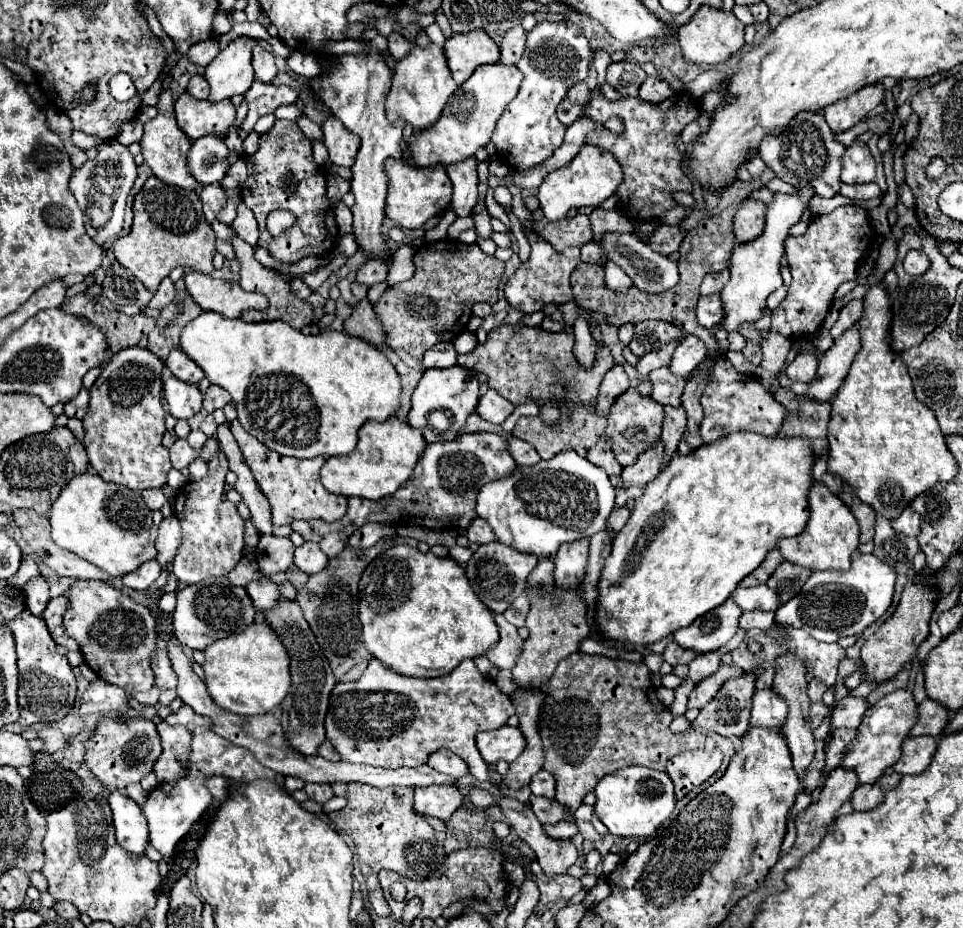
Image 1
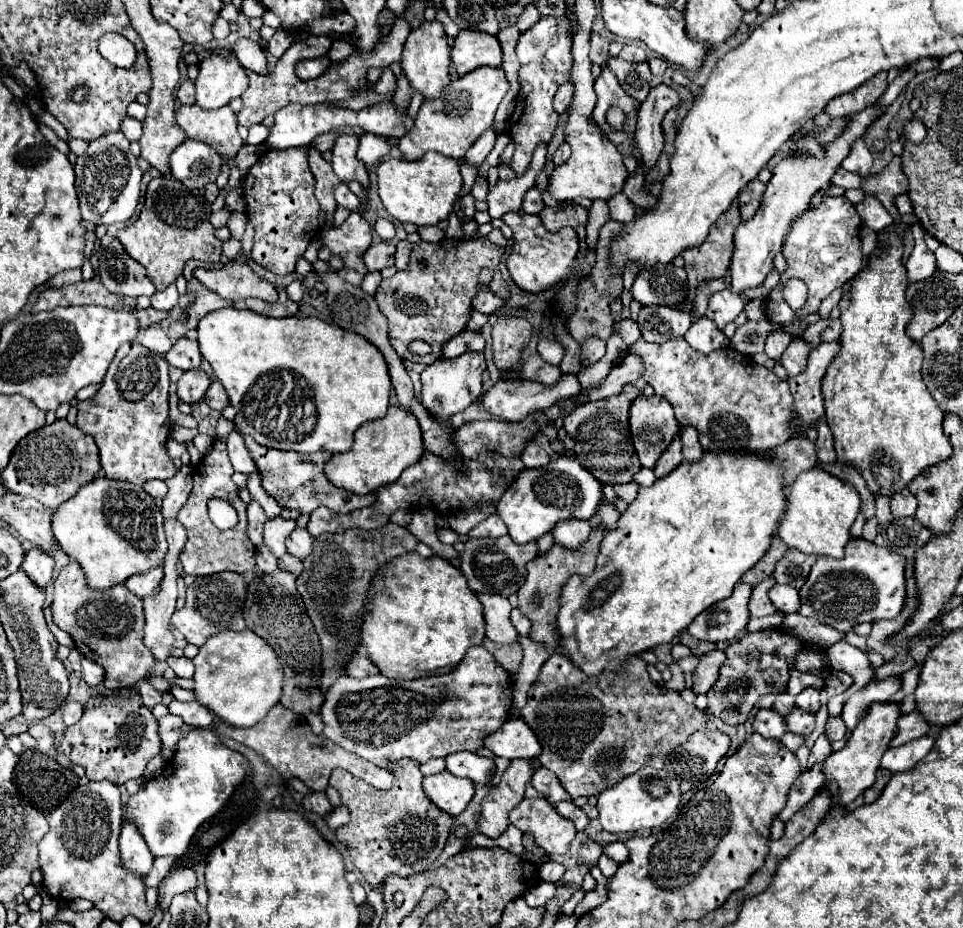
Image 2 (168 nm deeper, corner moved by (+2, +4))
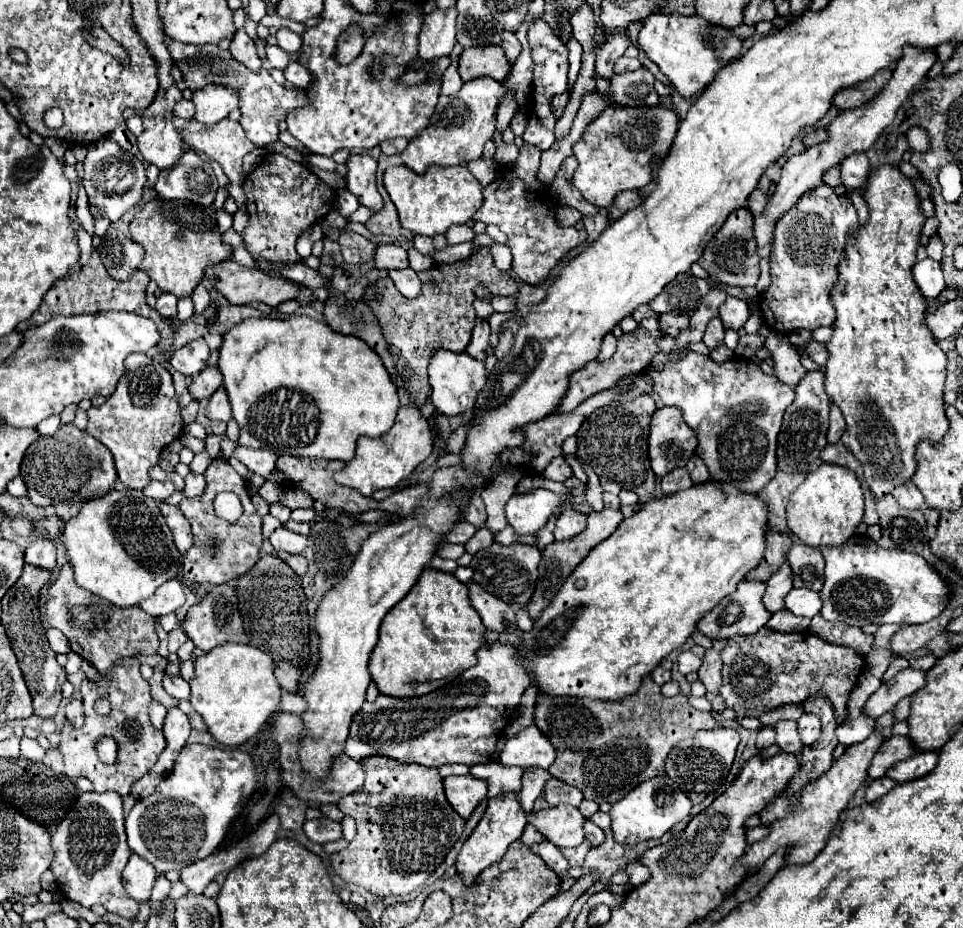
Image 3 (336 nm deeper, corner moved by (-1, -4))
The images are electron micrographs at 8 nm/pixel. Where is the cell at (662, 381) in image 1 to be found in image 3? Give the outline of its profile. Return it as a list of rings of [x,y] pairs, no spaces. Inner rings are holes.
[[[688,351],[684,357],[670,353],[656,353],[650,361],[646,375],[652,379],[652,391],[658,393],[664,405],[676,405],[684,411],[684,421],[696,433],[696,453],[702,457],[710,475],[720,481],[732,481],[742,491],[758,493],[778,471],[776,437],[782,427],[782,415],[794,399],[794,389],[780,383],[776,377],[766,375],[758,365],[744,359],[728,359],[716,363],[708,355]]]

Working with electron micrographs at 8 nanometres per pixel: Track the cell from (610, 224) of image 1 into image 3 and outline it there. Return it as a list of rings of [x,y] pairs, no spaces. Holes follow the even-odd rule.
[[[570,155],[570,157],[566,157],[566,159],[562,161],[562,165],[560,165],[558,173],[556,173],[556,179],[554,179],[554,183],[552,183],[552,191],[556,193],[556,199],[558,199],[562,205],[568,205],[568,207],[572,207],[572,209],[578,209],[578,211],[580,211],[582,215],[586,215],[586,217],[594,217],[594,215],[598,213],[598,207],[586,203],[584,197],[582,197],[582,195],[574,189],[574,185],[572,185],[572,173],[574,173],[576,165],[578,165],[578,161],[576,161],[574,155]]]

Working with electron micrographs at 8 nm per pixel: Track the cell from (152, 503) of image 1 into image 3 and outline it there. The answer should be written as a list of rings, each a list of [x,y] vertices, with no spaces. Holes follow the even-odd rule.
[[[150,481],[150,485],[144,489],[144,493],[156,501],[164,501],[174,493],[174,485],[170,481]]]

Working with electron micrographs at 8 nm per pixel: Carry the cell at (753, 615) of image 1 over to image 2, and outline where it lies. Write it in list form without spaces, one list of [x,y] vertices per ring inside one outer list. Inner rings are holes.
[[[767,577],[767,581],[761,581],[759,585],[753,587],[753,595],[751,595],[751,601],[749,601],[749,611],[751,611],[751,617],[765,617],[765,615],[771,615],[775,613],[775,605],[771,605],[771,599],[767,597],[769,589],[775,585],[775,577]]]

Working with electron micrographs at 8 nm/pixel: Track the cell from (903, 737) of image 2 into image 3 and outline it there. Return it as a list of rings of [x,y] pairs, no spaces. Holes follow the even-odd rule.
[[[892,735],[882,743],[878,753],[874,755],[870,769],[868,769],[868,775],[872,779],[884,777],[886,769],[890,769],[890,765],[894,765],[894,763],[898,763],[898,761],[902,761],[902,759],[914,755],[914,753],[916,753],[916,747],[912,745],[912,741],[908,737]]]

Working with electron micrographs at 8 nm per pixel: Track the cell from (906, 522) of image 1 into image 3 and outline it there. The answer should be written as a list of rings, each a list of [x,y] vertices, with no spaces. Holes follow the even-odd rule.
[[[908,481],[906,485],[900,485],[898,489],[894,489],[892,495],[894,495],[894,499],[898,501],[898,505],[902,509],[924,509],[926,507],[922,493],[918,491],[918,487],[912,481]]]

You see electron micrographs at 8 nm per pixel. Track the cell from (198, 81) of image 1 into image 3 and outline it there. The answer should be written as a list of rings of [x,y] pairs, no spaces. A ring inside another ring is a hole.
[[[186,99],[178,101],[176,107],[174,107],[174,115],[182,117],[182,119],[192,119],[194,113],[196,113],[196,111],[194,111],[194,103],[192,103],[192,101],[186,101]]]

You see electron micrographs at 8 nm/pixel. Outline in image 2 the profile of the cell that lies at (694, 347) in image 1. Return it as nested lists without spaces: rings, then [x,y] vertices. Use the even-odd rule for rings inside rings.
[[[707,317],[697,319],[685,333],[685,341],[699,353],[711,353],[729,345],[725,333]]]

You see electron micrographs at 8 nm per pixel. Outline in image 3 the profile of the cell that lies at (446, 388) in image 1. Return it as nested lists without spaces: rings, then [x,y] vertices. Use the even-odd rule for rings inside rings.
[[[440,351],[438,355],[430,359],[428,373],[430,373],[430,401],[438,413],[448,415],[448,417],[464,415],[466,411],[472,411],[478,395],[486,387],[484,361],[476,361],[466,353]]]

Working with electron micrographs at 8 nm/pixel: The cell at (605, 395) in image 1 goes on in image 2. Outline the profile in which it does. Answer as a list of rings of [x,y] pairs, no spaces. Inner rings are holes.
[[[627,385],[621,395],[607,397],[597,403],[585,403],[579,409],[575,409],[571,415],[565,417],[563,429],[567,435],[575,441],[575,455],[579,463],[589,469],[593,477],[607,483],[629,483],[633,481],[633,475],[641,469],[639,457],[631,445],[631,433],[627,429],[629,421],[629,407],[635,397],[641,397],[643,391],[635,385]]]

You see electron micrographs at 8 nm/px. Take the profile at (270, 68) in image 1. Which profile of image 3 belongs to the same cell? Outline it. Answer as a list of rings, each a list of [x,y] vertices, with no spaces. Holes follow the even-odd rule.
[[[244,29],[236,31],[234,39],[232,39],[232,45],[230,45],[230,53],[234,55],[236,61],[240,61],[242,65],[246,65],[250,71],[260,71],[262,67],[262,61],[256,53],[256,45],[254,41],[246,35]]]

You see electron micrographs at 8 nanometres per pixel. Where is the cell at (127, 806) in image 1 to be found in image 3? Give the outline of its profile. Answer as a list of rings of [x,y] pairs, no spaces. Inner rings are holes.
[[[136,853],[130,855],[130,859],[126,863],[126,869],[122,873],[124,887],[126,887],[128,895],[136,901],[150,899],[150,891],[154,887],[156,877],[158,877],[156,869],[146,859],[138,857]]]

